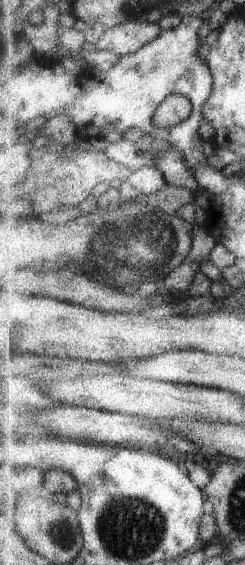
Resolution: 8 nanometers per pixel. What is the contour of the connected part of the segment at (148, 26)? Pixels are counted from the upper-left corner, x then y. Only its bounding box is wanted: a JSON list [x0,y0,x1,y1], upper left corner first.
[96,19,163,57]

